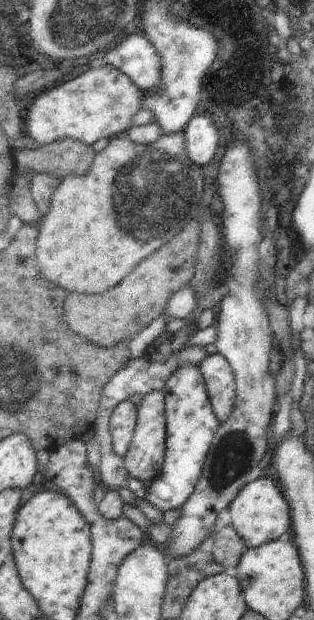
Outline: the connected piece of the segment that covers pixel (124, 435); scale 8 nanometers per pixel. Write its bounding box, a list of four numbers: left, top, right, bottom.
[110,399,138,457]

